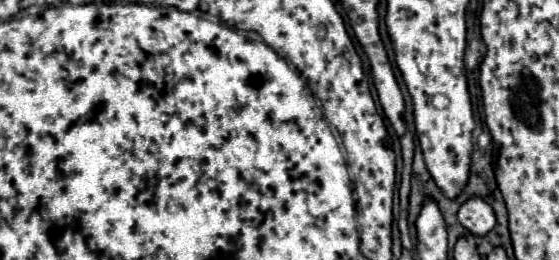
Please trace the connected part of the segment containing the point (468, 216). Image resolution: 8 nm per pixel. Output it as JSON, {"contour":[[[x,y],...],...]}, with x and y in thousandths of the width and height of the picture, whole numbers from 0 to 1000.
{"contour":[[[853,754],[839,762],[821,800],[818,838],[850,908],[868,908],[886,869],[886,815],[882,815],[882,800],[868,769],[860,769]]]}

